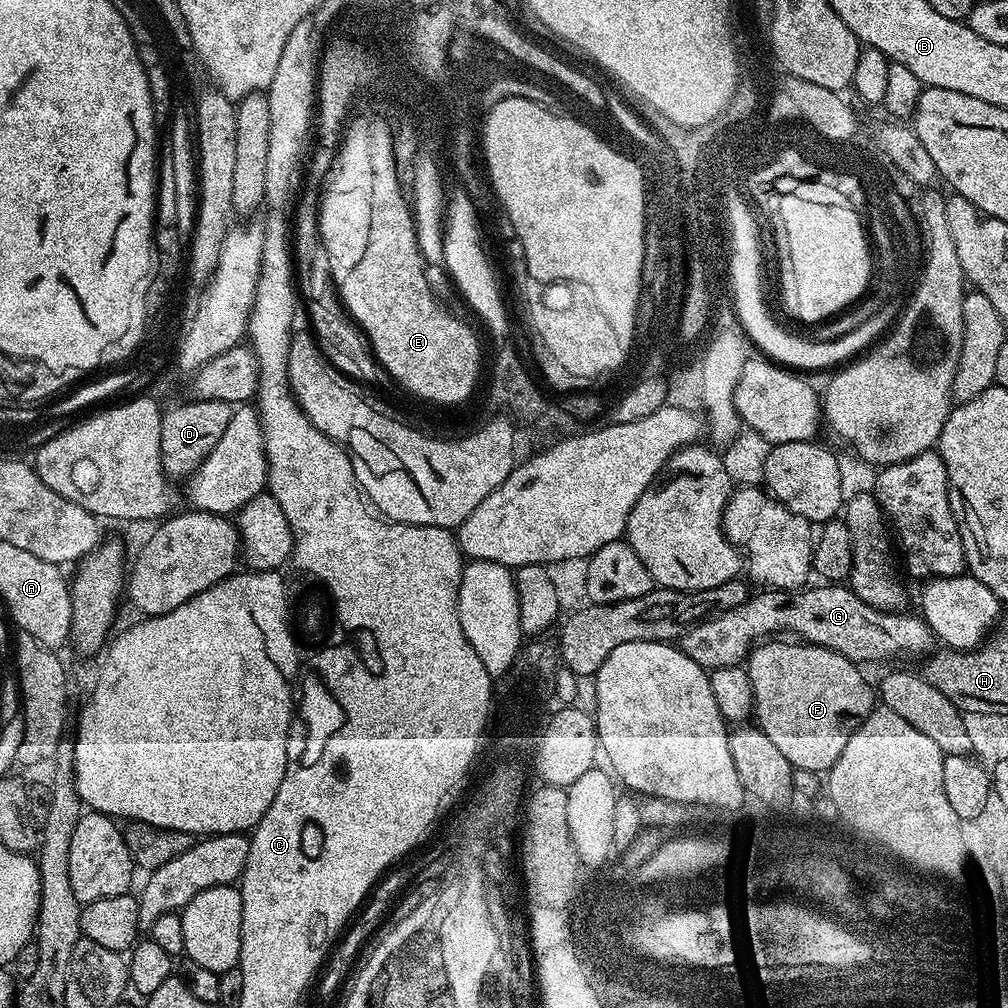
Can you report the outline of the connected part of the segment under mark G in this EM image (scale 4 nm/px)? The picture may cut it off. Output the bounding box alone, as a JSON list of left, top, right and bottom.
[678,582,934,670]

